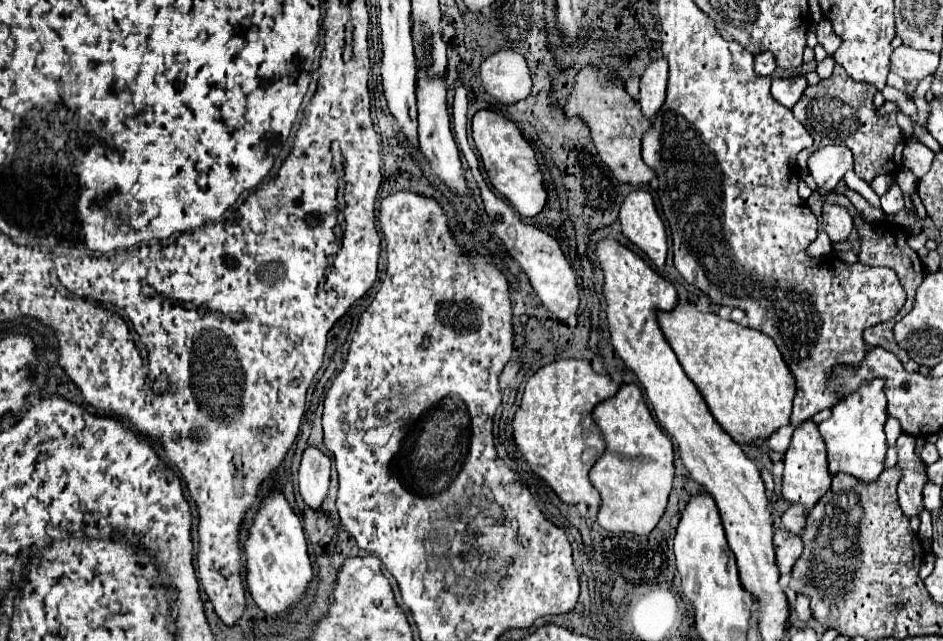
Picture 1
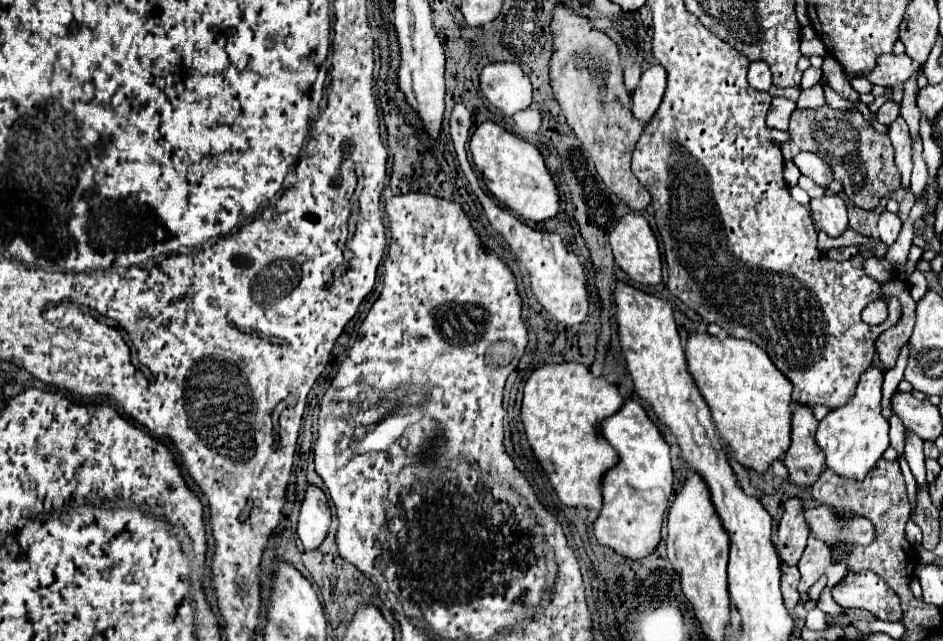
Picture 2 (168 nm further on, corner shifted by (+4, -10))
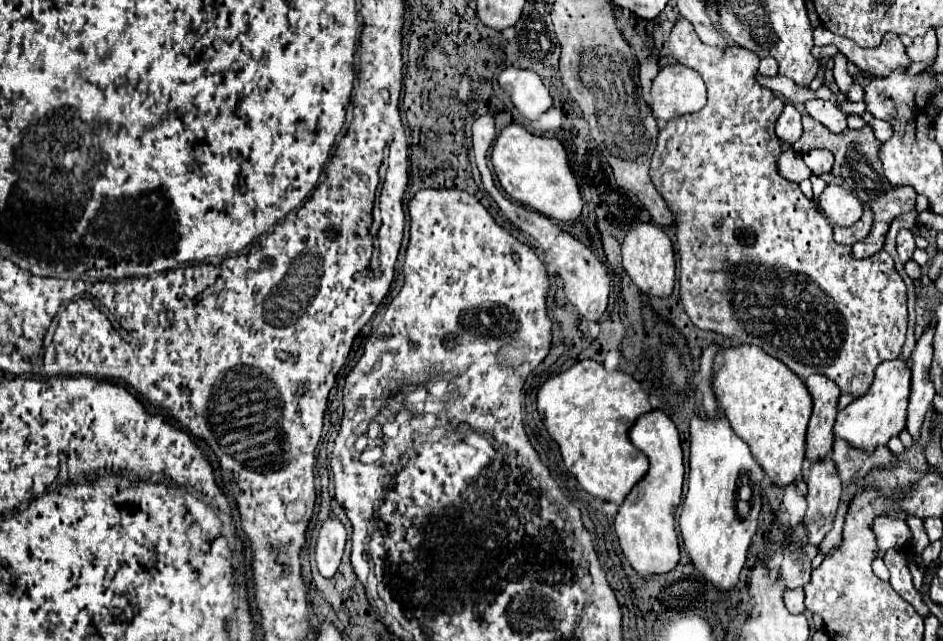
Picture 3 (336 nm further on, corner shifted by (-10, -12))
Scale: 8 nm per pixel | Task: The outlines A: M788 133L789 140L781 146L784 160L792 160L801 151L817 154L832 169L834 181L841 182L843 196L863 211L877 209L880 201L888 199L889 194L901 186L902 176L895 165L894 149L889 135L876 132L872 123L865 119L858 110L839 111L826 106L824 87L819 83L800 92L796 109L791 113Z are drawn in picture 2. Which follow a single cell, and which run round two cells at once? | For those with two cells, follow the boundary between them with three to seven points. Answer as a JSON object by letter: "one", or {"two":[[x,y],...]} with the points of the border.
{"A":{"two":[[824,105],[818,109],[796,108]]}}

